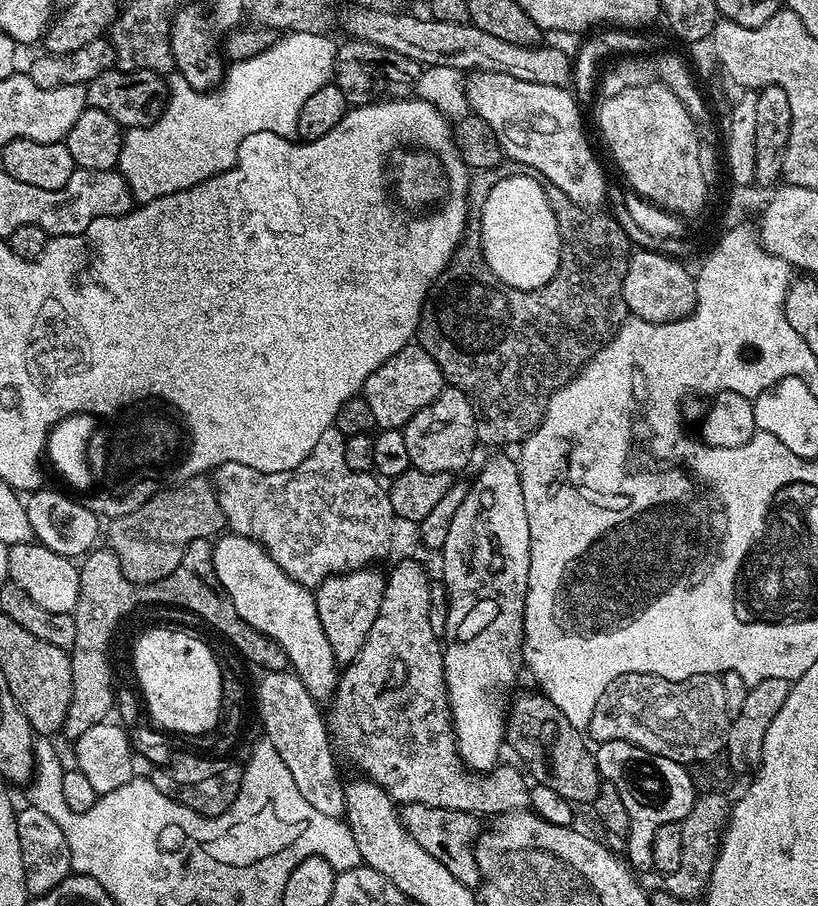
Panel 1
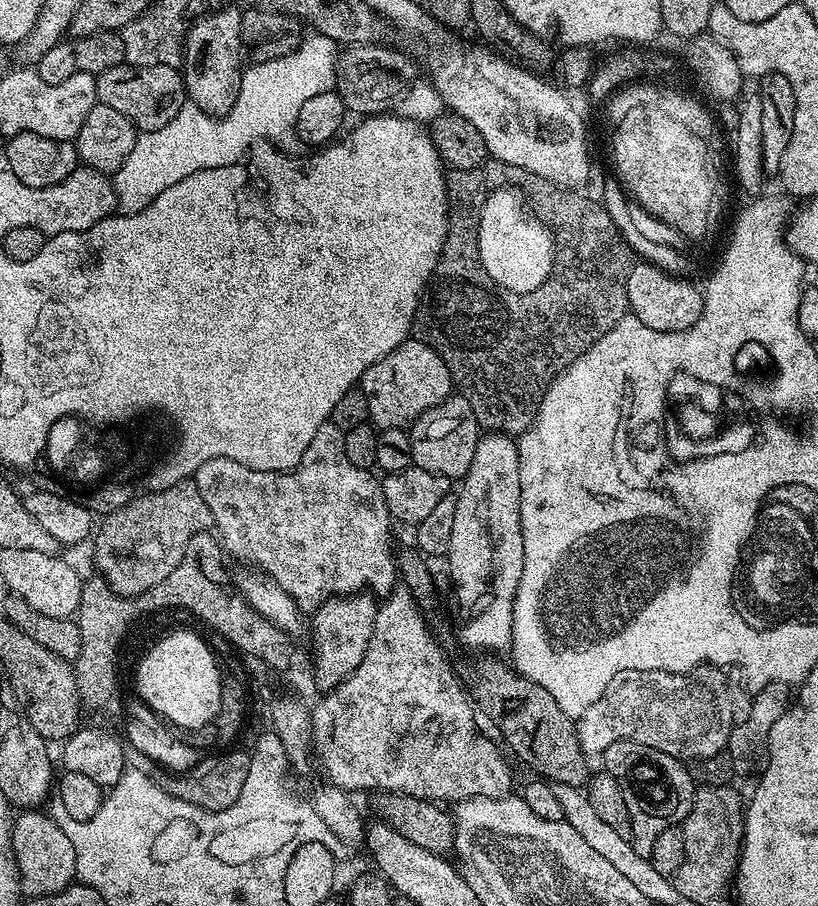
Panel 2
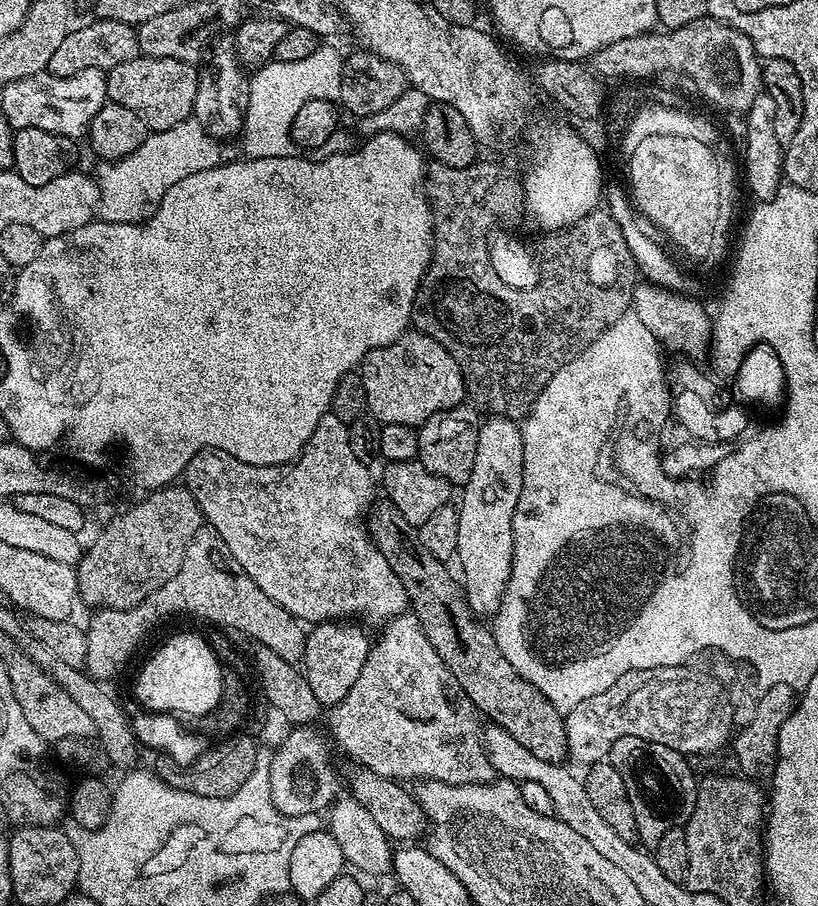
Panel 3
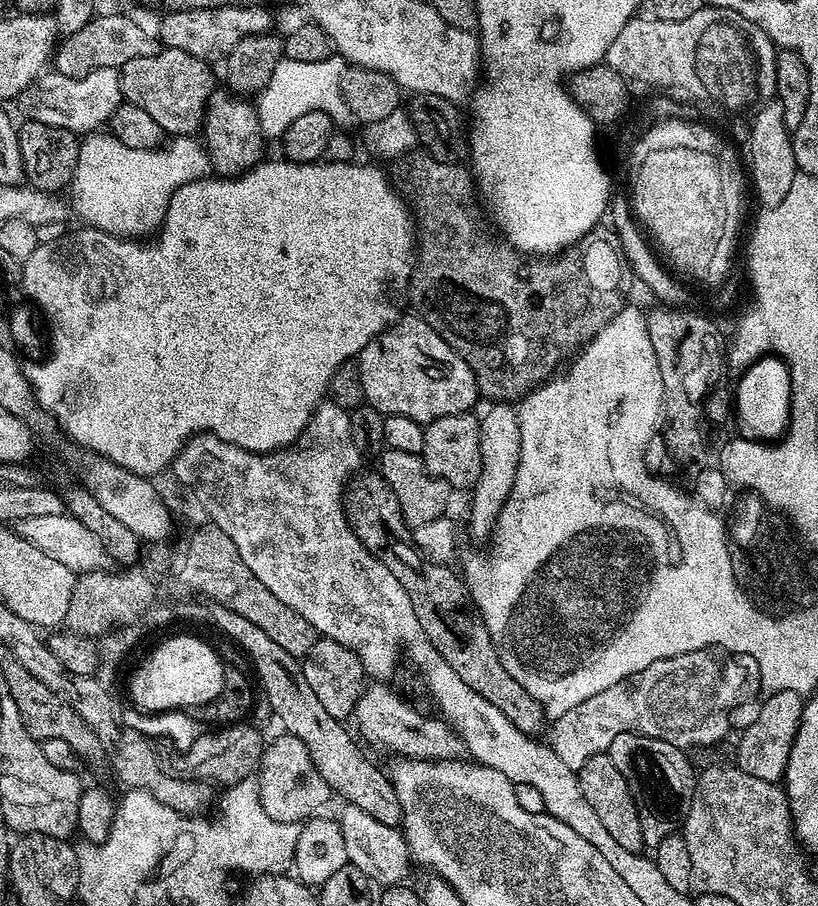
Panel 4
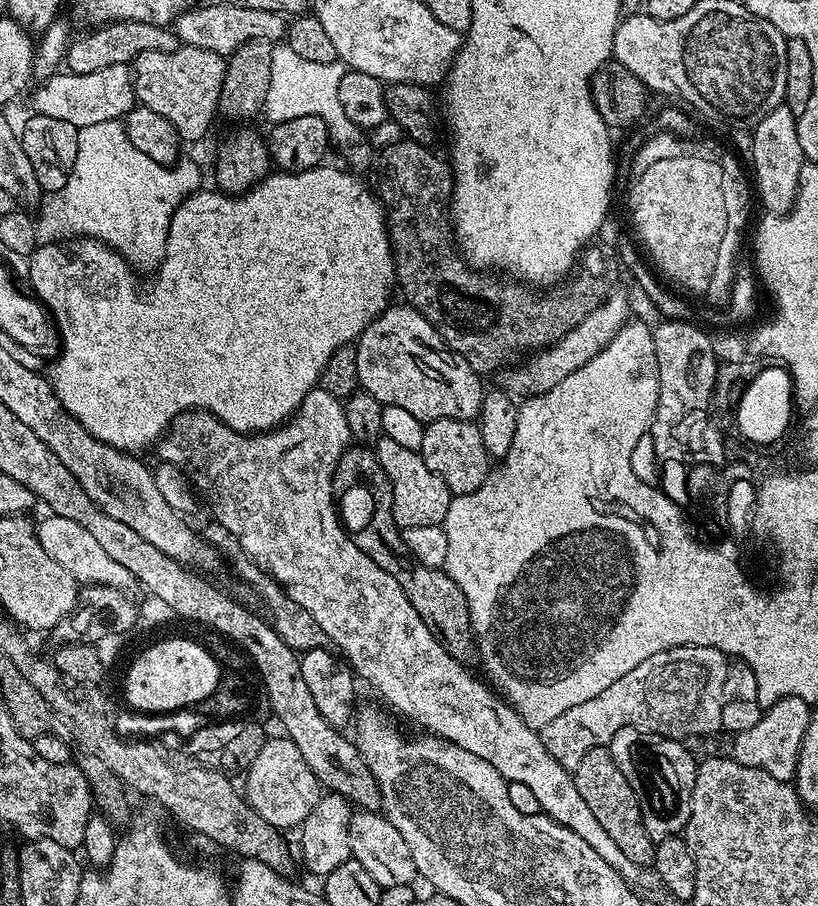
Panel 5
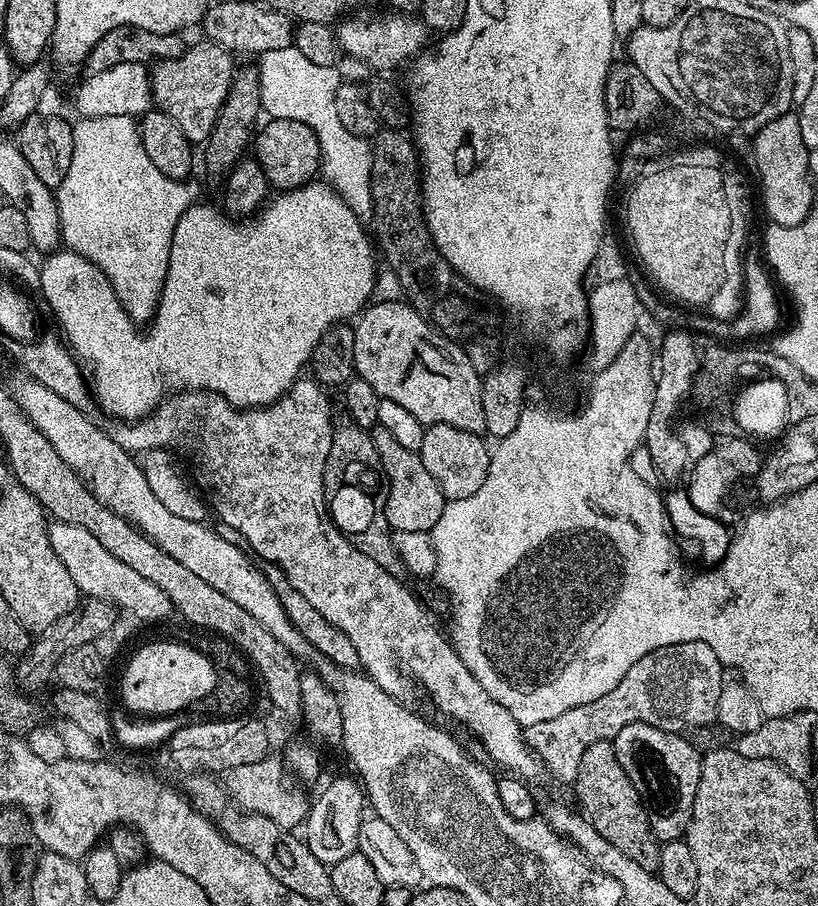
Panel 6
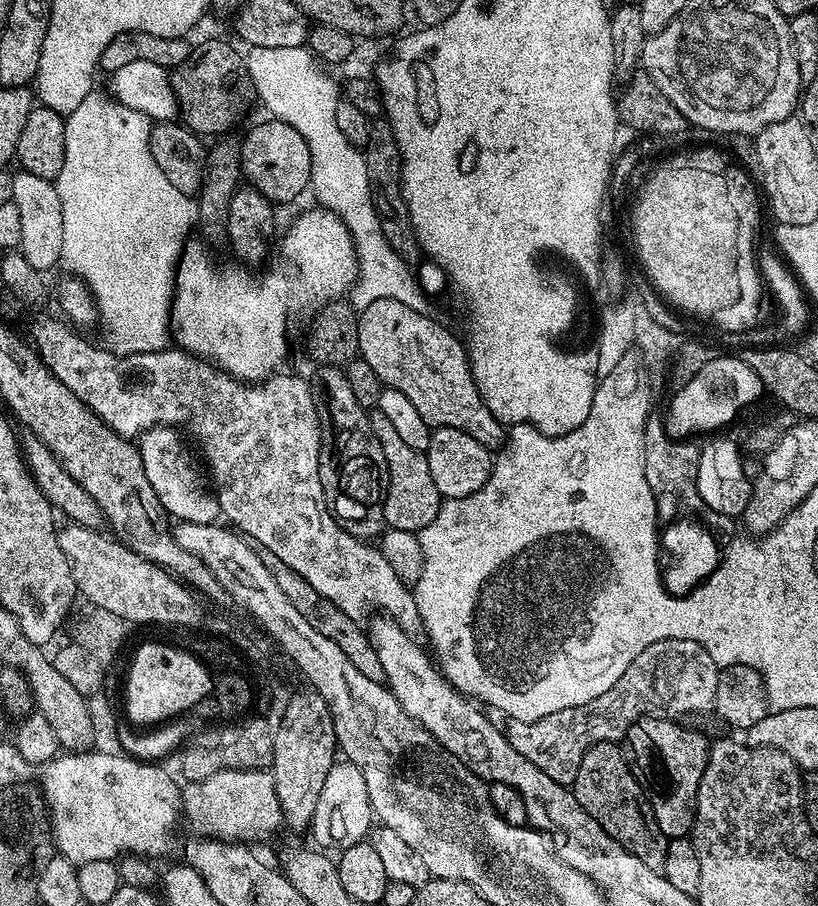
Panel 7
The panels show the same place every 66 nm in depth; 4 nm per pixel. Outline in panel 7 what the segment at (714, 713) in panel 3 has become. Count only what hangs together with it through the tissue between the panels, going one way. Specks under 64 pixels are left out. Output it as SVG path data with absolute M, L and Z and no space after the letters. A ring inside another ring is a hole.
M666 640L654 642L626 666L626 674L614 682L606 694L586 702L582 706L574 706L570 710L558 710L558 714L550 714L538 722L522 722L521 720L508 720L506 726L506 735L510 746L522 754L522 758L530 758L542 774L550 774L554 782L570 786L578 774L578 766L582 762L582 754L591 744L598 743L599 740L610 740L620 742L627 737L628 727L635 720L641 719L645 714L655 713L656 707L661 704L664 707L663 715L668 718L684 718L691 712L709 712L713 711L716 703L716 691L718 690L718 678L721 669L716 667L714 658L706 654L706 650L698 642L684 640Z

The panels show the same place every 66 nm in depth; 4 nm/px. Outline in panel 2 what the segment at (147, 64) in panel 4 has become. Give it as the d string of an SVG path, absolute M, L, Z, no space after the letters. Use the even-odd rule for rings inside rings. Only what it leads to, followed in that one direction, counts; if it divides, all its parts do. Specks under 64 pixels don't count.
M123 62L96 76L96 99L118 110L118 114L126 114L140 132L153 132L166 126L166 122L170 122L186 102L184 78L179 67L159 64L135 68Z

